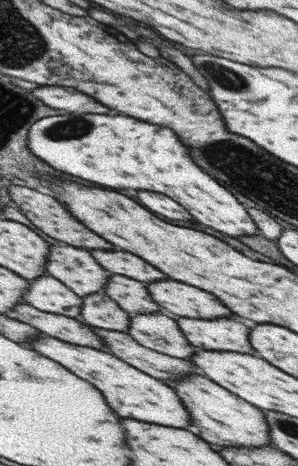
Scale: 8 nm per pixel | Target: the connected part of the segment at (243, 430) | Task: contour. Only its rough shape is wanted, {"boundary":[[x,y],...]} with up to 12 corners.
{"boundary":[[201,374],[171,381],[199,437],[269,445],[263,413]]}

